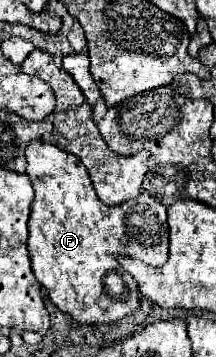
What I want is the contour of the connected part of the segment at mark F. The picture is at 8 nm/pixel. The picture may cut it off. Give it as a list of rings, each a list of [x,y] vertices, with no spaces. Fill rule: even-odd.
[[[44,141],[28,143],[26,161],[26,175],[34,185],[28,249],[38,283],[48,289],[48,297],[60,311],[84,325],[102,325],[132,313],[138,307],[138,287],[132,275],[120,269],[116,257],[132,255],[148,259],[150,265],[164,265],[168,259],[166,207],[148,193],[116,207],[104,205],[80,159]]]

